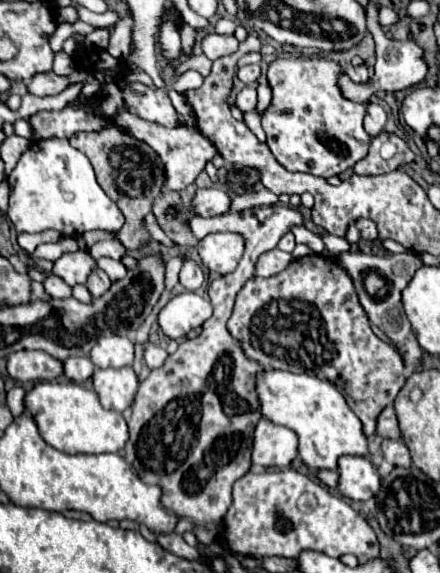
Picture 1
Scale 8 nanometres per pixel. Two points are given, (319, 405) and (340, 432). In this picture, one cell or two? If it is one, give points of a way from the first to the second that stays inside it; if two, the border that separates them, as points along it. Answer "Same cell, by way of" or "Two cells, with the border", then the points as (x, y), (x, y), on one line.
Same cell, by way of (336, 414)

